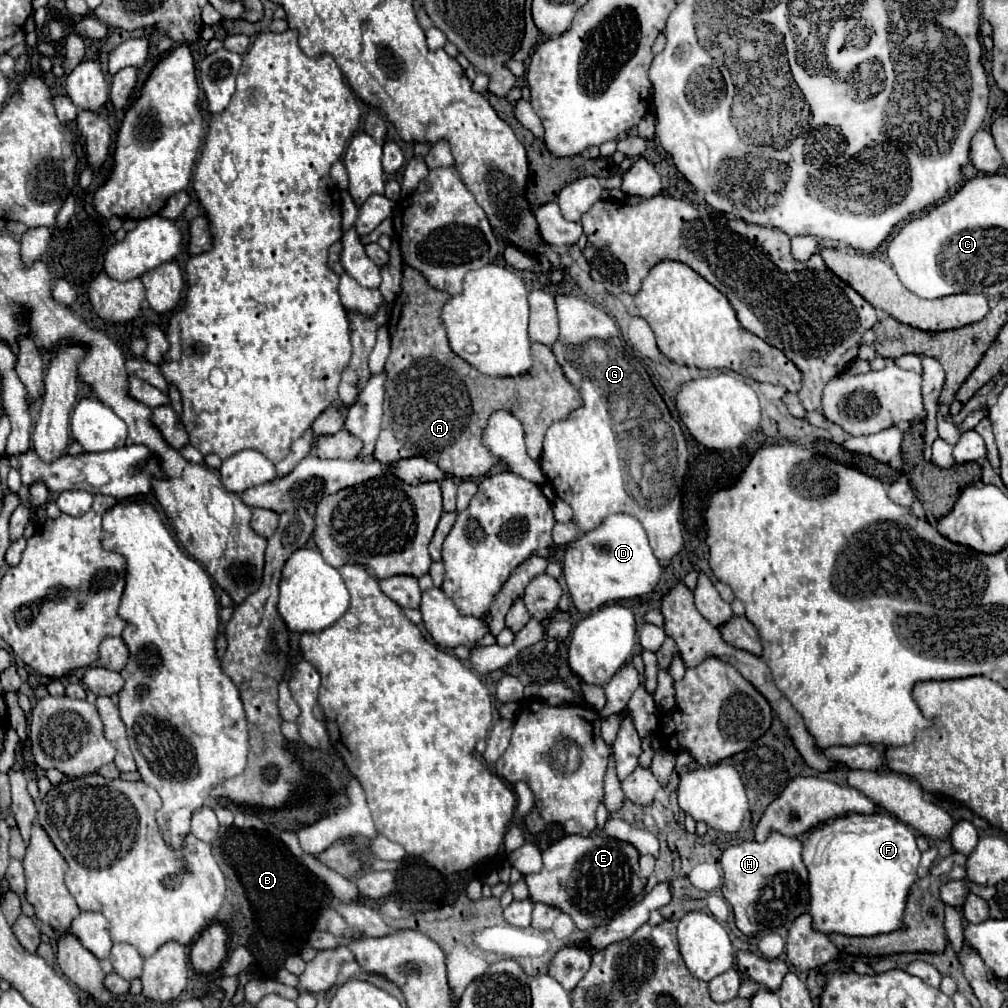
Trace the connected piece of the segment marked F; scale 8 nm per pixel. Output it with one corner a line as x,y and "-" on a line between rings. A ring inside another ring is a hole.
848,814
848,816
840,816
836,820
830,820
826,824
822,824
820,828
814,828
806,840
804,840
804,848
802,848
802,860
810,872
808,876
808,890
810,890
810,916
812,916
812,928
816,932
822,934
832,934
832,932
840,932
842,936
878,936
880,932
896,932
896,928
904,926
904,908
910,896
910,888
912,884
918,880
918,862
920,862
920,850
916,846
916,838
914,838
914,830
900,822
896,816
892,814

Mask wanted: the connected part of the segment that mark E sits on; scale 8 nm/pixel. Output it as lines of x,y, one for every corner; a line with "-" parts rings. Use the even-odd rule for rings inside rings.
606,834
592,836
564,836
544,850
544,866
538,874
524,876
530,898
548,906
556,906
570,914
580,930
596,928
612,920
620,910
628,908
634,898
646,886
646,880
638,878
640,852
622,840

